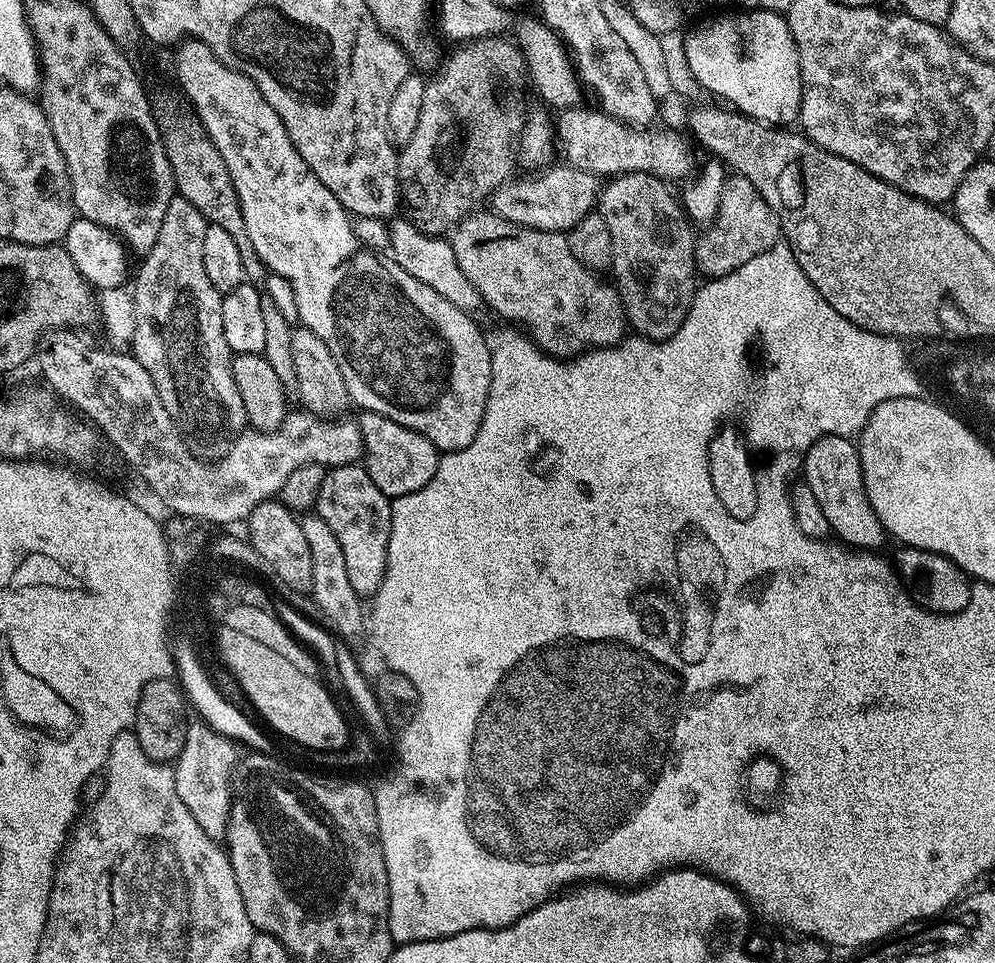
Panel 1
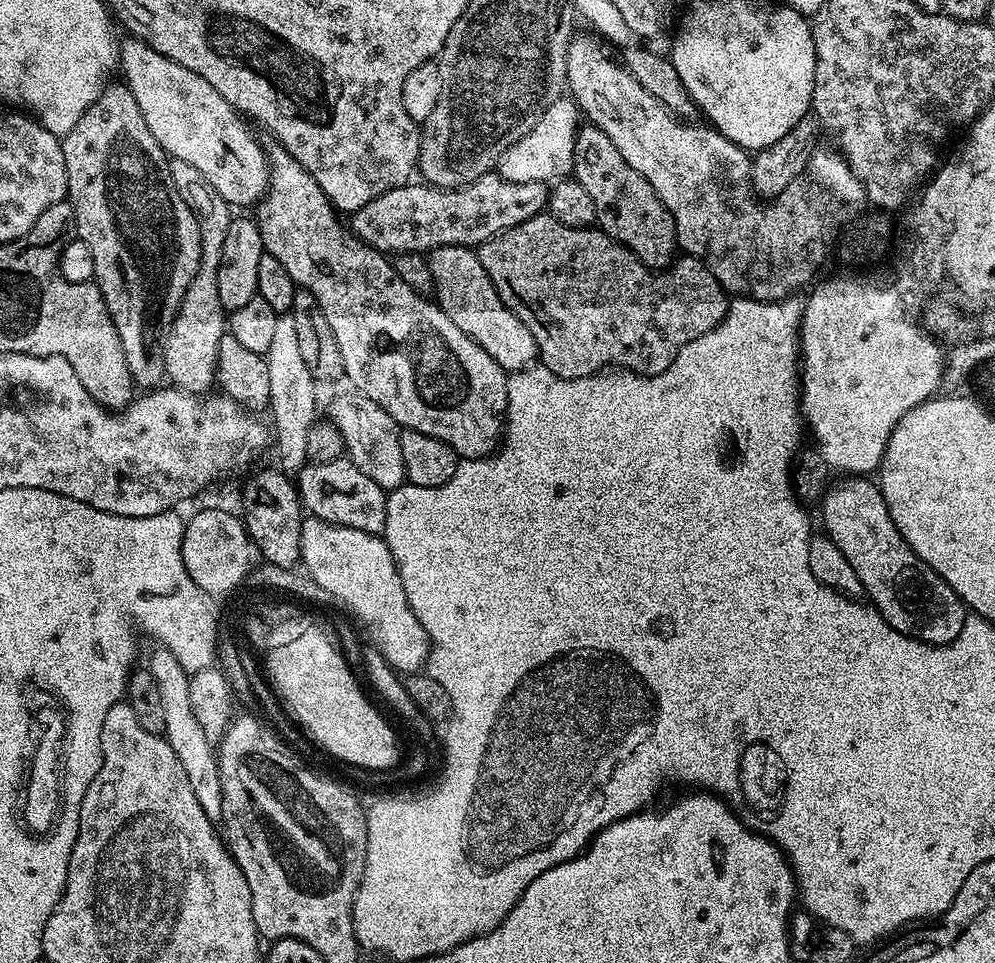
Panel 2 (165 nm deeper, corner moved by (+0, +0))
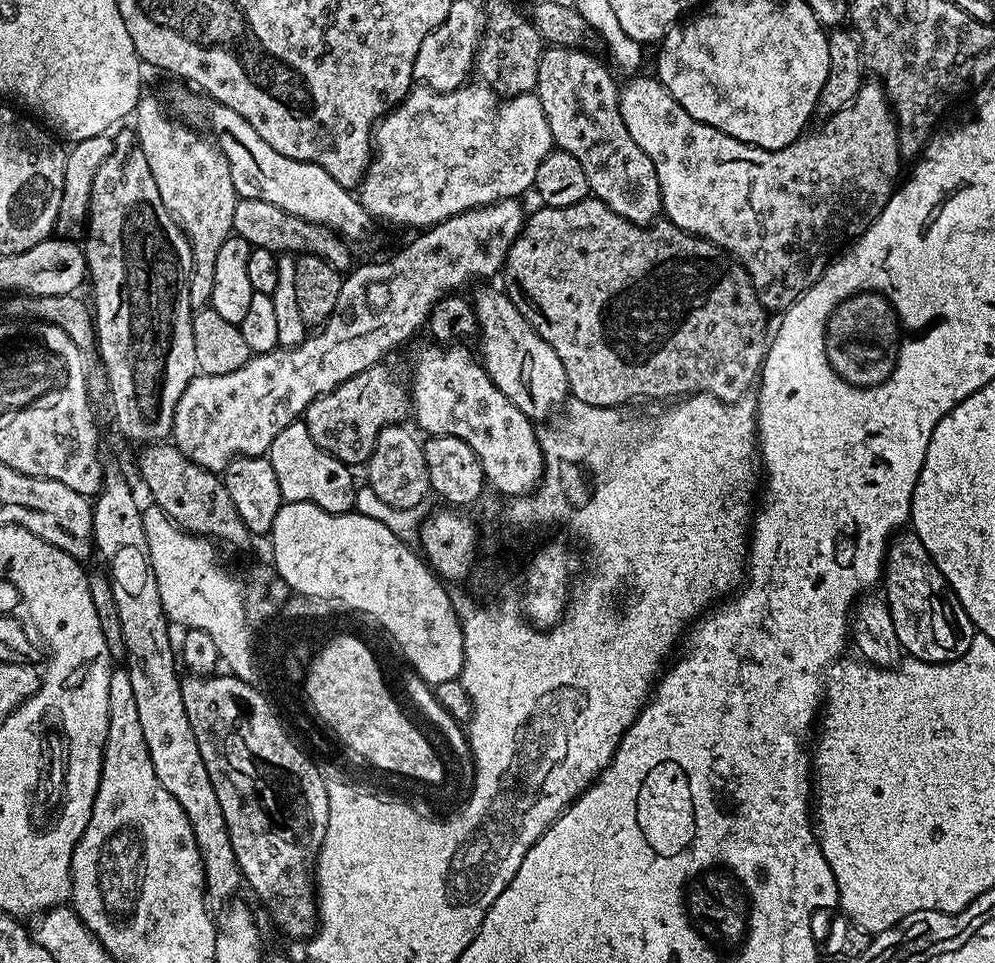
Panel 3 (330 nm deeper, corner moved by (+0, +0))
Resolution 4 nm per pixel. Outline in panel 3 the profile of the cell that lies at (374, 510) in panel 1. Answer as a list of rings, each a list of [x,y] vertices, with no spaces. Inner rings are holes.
[[[303,419],[286,426],[286,430],[274,438],[266,455],[278,478],[281,501],[289,504],[310,502],[327,512],[350,512],[355,509],[358,481],[352,477],[353,469],[330,453],[322,451],[318,442],[310,438],[310,430],[306,430]]]

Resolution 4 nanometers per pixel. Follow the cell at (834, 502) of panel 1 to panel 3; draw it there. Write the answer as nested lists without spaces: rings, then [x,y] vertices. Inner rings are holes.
[[[911,530],[897,532],[889,543],[888,555],[884,558],[882,595],[888,602],[894,634],[898,634],[900,647],[913,660],[931,664],[957,660],[966,654],[966,650],[970,650],[970,642],[978,635],[966,610],[930,558],[926,546],[922,546]]]

